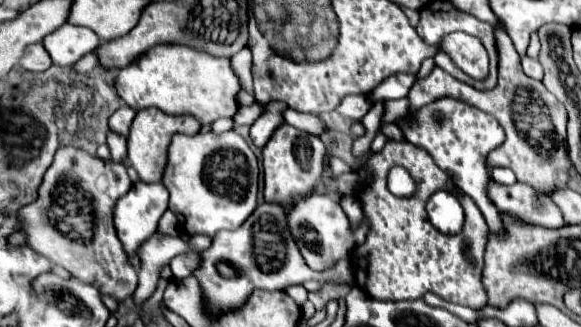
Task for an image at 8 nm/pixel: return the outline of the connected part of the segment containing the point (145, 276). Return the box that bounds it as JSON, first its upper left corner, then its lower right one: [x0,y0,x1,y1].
[131,233,187,307]

